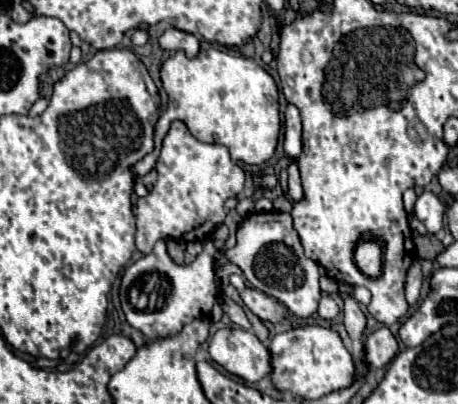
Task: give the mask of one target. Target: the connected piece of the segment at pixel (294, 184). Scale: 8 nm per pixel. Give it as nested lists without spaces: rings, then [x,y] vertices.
[[[291,162],[287,170],[289,170],[289,198],[293,202],[301,202],[301,198],[303,198],[303,186],[301,186],[301,178],[299,178],[297,164]]]

